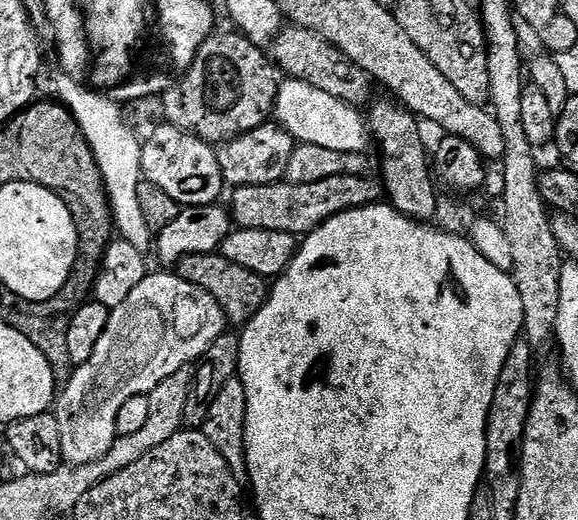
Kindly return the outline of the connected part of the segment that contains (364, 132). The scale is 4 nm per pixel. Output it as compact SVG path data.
M284 79L275 99L273 116L279 127L284 128L298 143L326 146L329 150L346 152L368 151L369 125L364 113L354 104L346 104L341 98L333 98L333 94L317 90L317 86L309 86L309 82Z

